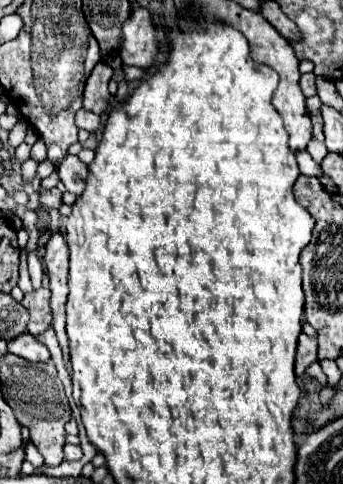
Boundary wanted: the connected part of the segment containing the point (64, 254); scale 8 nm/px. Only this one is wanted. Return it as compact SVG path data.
M52 233L48 239L48 269L52 273L50 277L50 309L52 309L52 327L56 331L56 337L60 341L60 347L64 351L64 363L68 367L70 351L68 351L68 335L66 335L66 321L64 321L64 305L68 297L68 247L60 233Z

